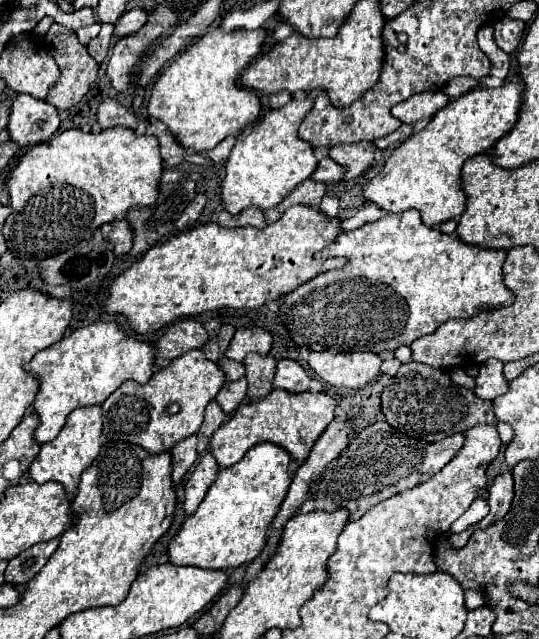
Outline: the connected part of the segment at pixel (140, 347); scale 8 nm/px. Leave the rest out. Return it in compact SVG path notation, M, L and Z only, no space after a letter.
M91 323L63 337L59 343L39 351L31 363L25 365L39 381L37 395L33 399L33 411L39 415L39 425L33 433L37 445L45 445L57 437L71 411L89 405L101 405L121 383L137 381L147 383L153 375L155 347L145 341L127 337L117 323Z

